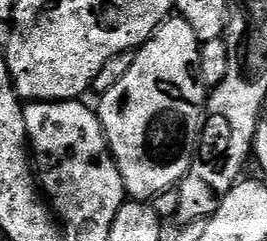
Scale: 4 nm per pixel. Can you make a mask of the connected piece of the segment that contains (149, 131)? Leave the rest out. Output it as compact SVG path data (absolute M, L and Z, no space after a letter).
M171 16L137 47L128 72L112 88L101 91L102 103L96 106L96 113L131 199L153 200L160 192L177 187L188 172L208 97L198 77L199 60L196 32L188 20Z

